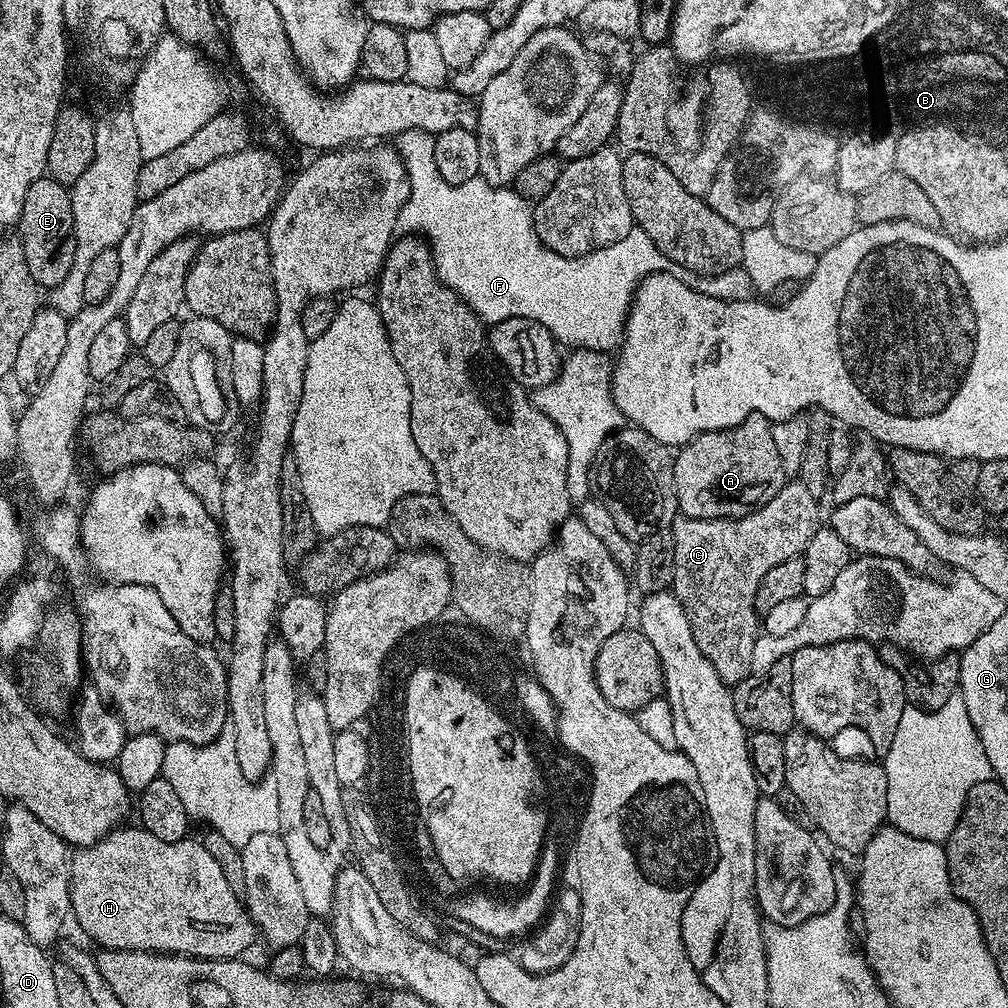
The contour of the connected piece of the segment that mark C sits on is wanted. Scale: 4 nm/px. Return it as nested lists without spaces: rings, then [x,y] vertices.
[[[792,478],[782,486],[782,490],[778,490],[778,494],[774,494],[774,498],[770,498],[770,502],[744,516],[737,516],[735,520],[707,520],[677,515],[672,521],[670,531],[674,542],[674,558],[670,591],[686,610],[698,650],[706,654],[710,666],[718,670],[718,678],[722,678],[724,684],[735,686],[750,674],[754,642],[762,634],[762,620],[754,606],[754,594],[758,594],[762,577],[778,566],[778,562],[791,556],[800,556],[820,526],[818,502],[813,493],[815,491],[809,485]]]

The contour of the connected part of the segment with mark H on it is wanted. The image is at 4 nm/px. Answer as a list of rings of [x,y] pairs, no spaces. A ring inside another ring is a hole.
[[[117,826],[108,832],[98,842],[91,844],[89,848],[81,848],[73,851],[70,856],[70,875],[72,877],[72,885],[70,886],[70,898],[72,899],[72,916],[74,920],[80,923],[80,928],[93,940],[94,943],[100,944],[104,950],[138,950],[139,952],[163,952],[165,954],[179,954],[182,956],[199,956],[202,960],[234,960],[245,955],[244,951],[252,944],[252,939],[257,939],[258,933],[256,925],[248,917],[248,909],[244,907],[241,897],[234,894],[234,890],[230,890],[230,885],[226,882],[226,877],[222,875],[222,866],[218,866],[218,862],[214,862],[214,854],[210,854],[210,850],[206,850],[206,846],[199,839],[185,838],[178,842],[162,842],[162,838],[154,838],[154,834],[150,834],[143,826],[135,826],[136,828],[124,828],[125,826]]]

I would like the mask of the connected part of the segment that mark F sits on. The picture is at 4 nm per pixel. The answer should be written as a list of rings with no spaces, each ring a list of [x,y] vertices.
[[[415,128],[395,137],[396,153],[404,159],[410,190],[396,223],[404,234],[420,234],[432,250],[436,276],[452,288],[473,308],[485,325],[506,318],[530,318],[548,325],[552,337],[569,349],[589,348],[611,353],[619,349],[624,338],[624,324],[636,287],[652,272],[661,271],[666,261],[642,229],[633,226],[630,234],[614,246],[594,250],[578,258],[554,254],[542,243],[532,223],[533,205],[522,199],[511,187],[488,184],[482,178],[448,184],[441,178],[432,157],[429,133]]]

